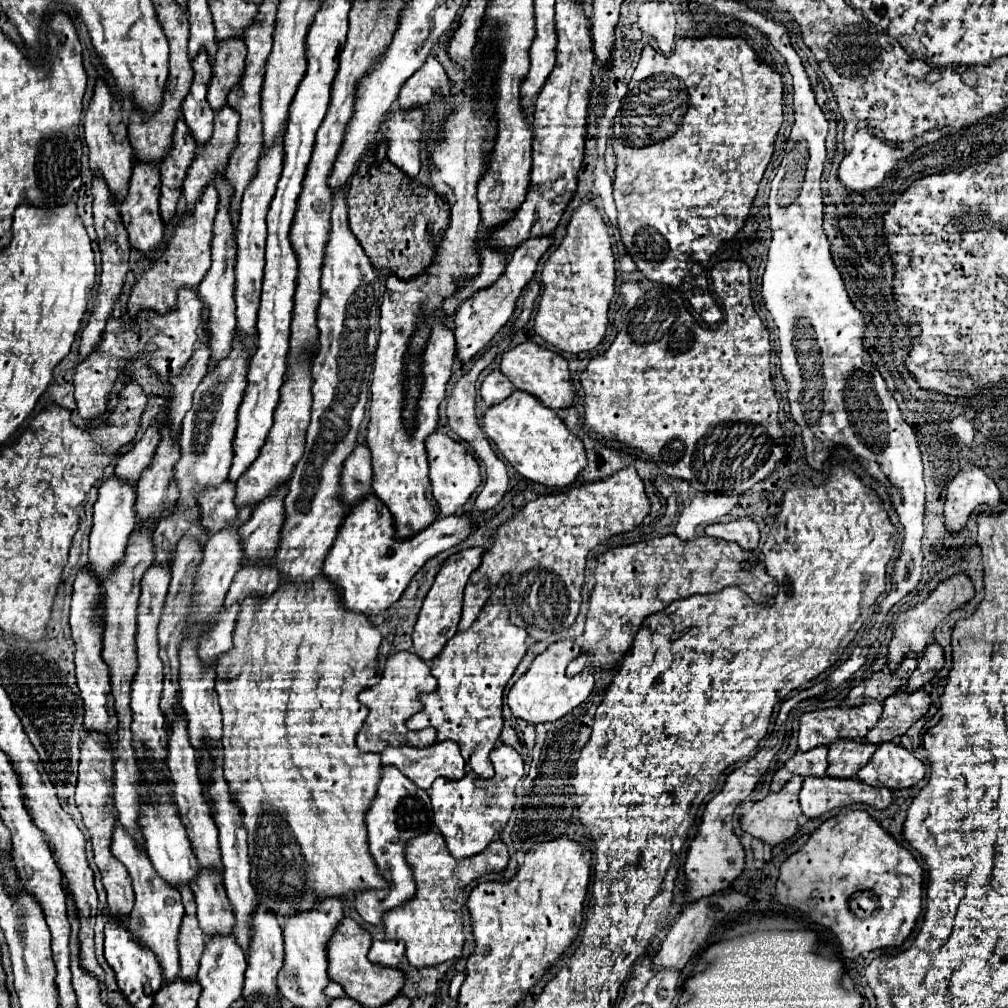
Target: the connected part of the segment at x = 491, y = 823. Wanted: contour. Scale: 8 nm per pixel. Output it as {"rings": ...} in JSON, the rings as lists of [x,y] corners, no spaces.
{"rings":[[[505,744],[496,747],[490,757],[496,769],[496,775],[492,779],[480,779],[480,777],[474,779],[474,773],[466,773],[458,781],[438,777],[432,783],[432,791],[428,791],[434,807],[434,825],[444,835],[448,849],[456,859],[482,853],[494,839],[498,839],[500,831],[504,829],[504,825],[512,815],[512,807],[516,799],[514,789],[524,775],[522,757]]]}

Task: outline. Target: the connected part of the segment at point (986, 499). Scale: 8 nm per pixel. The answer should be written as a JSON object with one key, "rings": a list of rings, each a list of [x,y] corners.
{"rings":[[[972,465],[960,469],[960,473],[948,483],[948,499],[944,505],[946,529],[958,533],[966,527],[968,517],[978,505],[996,507],[1000,503],[1000,491],[996,483],[984,473],[984,469]]]}

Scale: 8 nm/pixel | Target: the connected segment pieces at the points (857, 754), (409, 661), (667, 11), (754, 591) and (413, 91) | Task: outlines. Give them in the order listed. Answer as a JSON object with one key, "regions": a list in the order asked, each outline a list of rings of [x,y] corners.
{"regions":[[[[838,741],[828,749],[828,777],[850,779],[854,777],[874,755],[876,745],[856,743],[856,741]]],[[[400,651],[388,657],[386,669],[380,677],[380,681],[362,691],[360,703],[368,707],[368,717],[358,731],[356,745],[360,751],[372,751],[372,753],[382,753],[386,747],[400,747],[400,745],[410,745],[410,747],[430,747],[430,743],[436,741],[436,731],[434,729],[422,729],[422,731],[408,731],[406,729],[406,719],[412,717],[422,709],[422,703],[418,701],[420,693],[432,693],[436,689],[436,679],[430,673],[430,667],[414,653]]],[[[648,1],[638,9],[638,25],[642,33],[652,35],[658,41],[660,51],[670,53],[676,35],[676,15],[674,5],[668,1]]],[[[664,535],[628,547],[616,547],[598,557],[594,575],[596,585],[590,597],[582,645],[588,661],[580,661],[588,671],[616,667],[632,647],[642,621],[648,615],[666,609],[672,601],[696,593],[716,593],[730,585],[740,587],[754,603],[766,603],[778,593],[776,579],[766,573],[764,563],[754,551],[746,551],[736,543],[726,543],[714,537],[682,541],[676,535]]],[[[430,57],[426,59],[424,67],[420,67],[398,93],[398,107],[400,109],[412,109],[420,107],[432,101],[434,95],[448,95],[450,93],[450,81],[442,69],[442,65]]]]}

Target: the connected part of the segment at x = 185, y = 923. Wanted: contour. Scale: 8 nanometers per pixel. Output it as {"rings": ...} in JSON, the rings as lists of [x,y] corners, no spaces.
{"rings":[[[182,887],[180,891],[182,903],[184,903],[184,919],[180,925],[178,933],[178,953],[180,953],[180,979],[196,979],[198,975],[198,959],[202,957],[204,945],[206,945],[206,935],[198,927],[196,919],[196,903],[190,887]]]}

